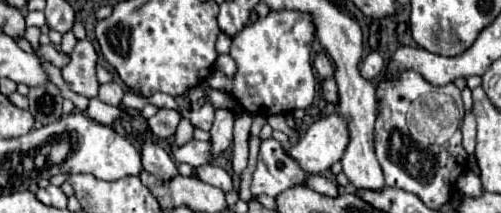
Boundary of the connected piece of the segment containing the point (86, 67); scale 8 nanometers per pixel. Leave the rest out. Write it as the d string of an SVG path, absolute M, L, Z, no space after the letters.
M88 39L78 41L74 51L70 53L70 63L62 69L62 77L68 83L70 91L84 95L88 99L98 97L98 79L96 79L96 63L98 53L94 51Z

